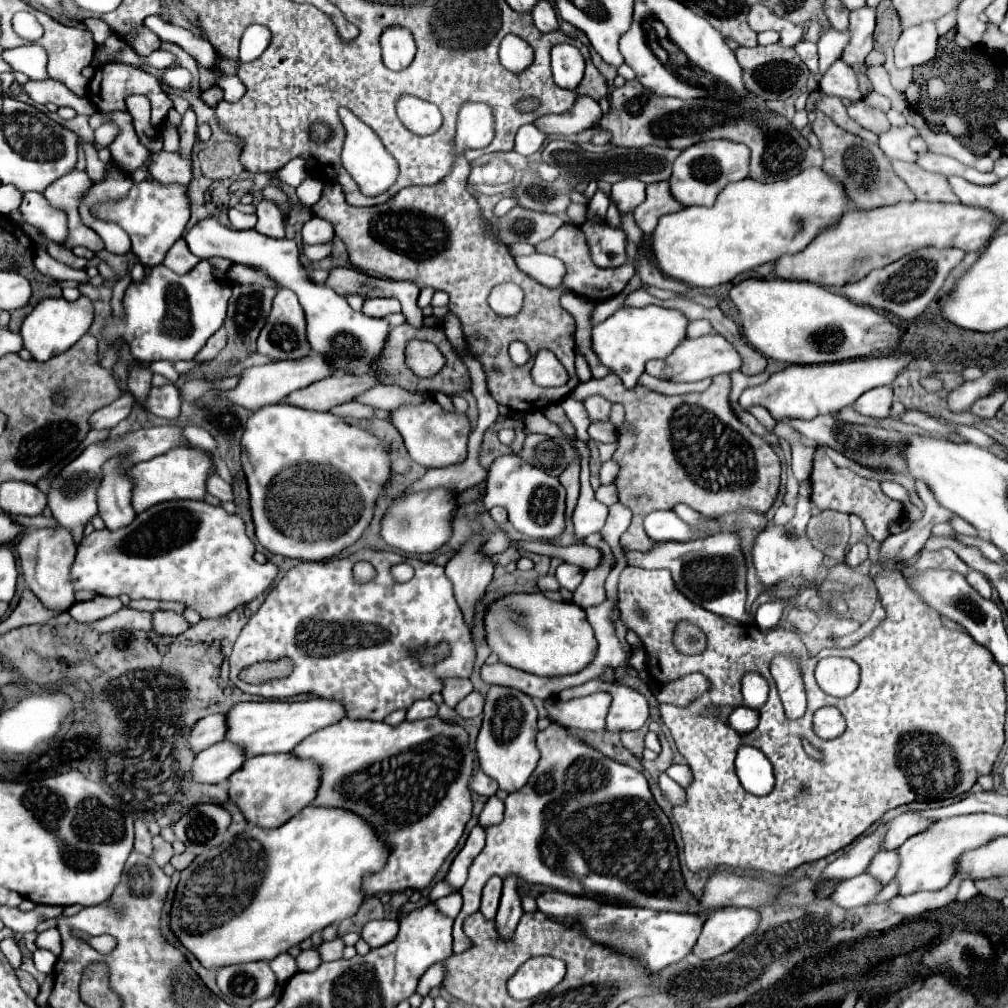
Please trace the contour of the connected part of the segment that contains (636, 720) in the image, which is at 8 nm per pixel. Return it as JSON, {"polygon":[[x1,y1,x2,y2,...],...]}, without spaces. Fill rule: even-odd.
{"polygon":[[590,679,578,687,564,689,558,693,562,701,592,695,596,691,608,691,612,695,610,713,606,717,606,727,610,731,638,731,648,721,648,701,636,689,620,687,616,683,604,683,600,679]]}

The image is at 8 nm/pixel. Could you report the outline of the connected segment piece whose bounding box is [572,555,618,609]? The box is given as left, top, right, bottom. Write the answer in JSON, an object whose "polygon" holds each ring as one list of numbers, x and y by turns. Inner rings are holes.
{"polygon":[[612,555,610,561,606,561,604,565,596,567,596,569,588,569,584,573,584,579,582,583,578,585,578,589,574,591,574,603,580,605,582,609,588,609,588,607,594,607,594,605,600,605,606,601,606,593,604,593,604,581,606,577,610,575,610,571,616,567,616,557]]}

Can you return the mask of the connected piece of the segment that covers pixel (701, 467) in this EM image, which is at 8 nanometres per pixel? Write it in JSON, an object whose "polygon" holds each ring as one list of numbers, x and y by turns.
{"polygon":[[610,373,610,375,606,375,604,379,590,379,588,383,580,383,570,395,572,397,576,397,578,401,584,401,588,395,604,395,610,403,622,403,624,405,624,411,626,411,626,421,630,423,630,425,634,425,636,427,636,435,634,435,634,439,620,439,618,441,618,449,616,449,616,453,614,453,614,459,620,463,620,475,618,475,618,479,614,481,616,485,618,485,618,493,620,493,620,503,624,503,626,507,630,507,632,509,632,513,634,513,634,517,632,517,632,525,628,527,628,531,622,535,622,547,626,547,626,549,638,549,638,551,646,551,646,549,650,549,652,545,654,545,654,541,644,533,644,527,642,527,642,519,650,513,650,511,654,511,654,509,672,509,676,503,686,503,688,507,692,507,694,511,698,511,698,513,702,513,702,515,706,515,706,517,718,517,718,515,722,515,722,513,728,513,728,511,734,511,734,509,738,509,738,507,750,507,750,509,754,509,754,511,768,511,772,505,774,505,774,501,776,501,776,497,778,497,778,477,780,477,780,459,778,459,778,455,774,453,774,449,772,449,772,445,768,445,762,437,758,437,758,435,754,435,746,425,742,425,740,421,738,421,738,417,734,415,734,411,732,411,732,407,730,407,730,403,728,403,728,393,730,393,730,377,714,377,712,379,712,385,706,389,706,391,702,391,702,393,688,393,688,395,664,395,664,393,656,393,656,391,650,391,650,389,646,389,646,387,642,387,642,385,636,385,636,387,632,387,632,389,626,389,624,387,624,383,618,379,618,375,614,375,614,373]]}

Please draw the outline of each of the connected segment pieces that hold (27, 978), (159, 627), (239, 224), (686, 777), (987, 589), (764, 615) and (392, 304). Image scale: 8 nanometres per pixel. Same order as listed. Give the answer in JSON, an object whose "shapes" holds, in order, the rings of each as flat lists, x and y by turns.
{"shapes":[[[16,969,16,975,18,975,18,981,20,981,20,987,28,993,28,997,36,999,36,995,38,995,36,979,28,971,24,971,24,969]],[[156,611,152,615,152,631,158,635,180,635,188,627,184,617,174,611]],[[230,209,230,223,234,229,252,229,256,225,256,215,240,213,238,209]],[[672,763,668,769,666,769,666,775,670,779,674,779,678,785,682,785,684,789,692,783,692,771,688,765,678,765,678,763]],[[973,570,966,576,968,583,985,599,990,599,992,586,988,579,980,572]],[[772,601,772,603,764,603,756,617,754,617,754,625,760,629,760,631,770,631,772,627,776,627,780,615,784,611,784,605,780,601]],[[374,297,374,299,366,299,362,311,366,315,374,315,374,317,386,317,390,313,400,311,400,303,398,299,392,297]]]}

